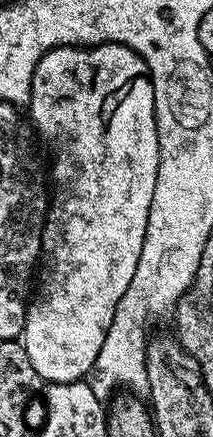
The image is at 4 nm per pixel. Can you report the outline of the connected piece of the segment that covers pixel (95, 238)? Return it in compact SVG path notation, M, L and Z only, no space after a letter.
M97 43L77 47L58 47L45 53L45 57L37 61L31 82L31 97L27 100L25 107L26 110L31 110L29 123L34 134L38 138L40 135L47 142L48 149L51 150L49 179L53 184L53 205L48 206L47 218L43 221L43 249L41 252L43 292L40 293L36 303L34 300L27 304L27 316L21 342L25 353L29 353L29 361L33 369L37 369L44 384L78 383L90 372L92 365L97 361L97 353L101 353L101 345L105 345L105 333L113 321L117 301L125 297L125 289L129 289L129 281L133 281L133 273L137 273L137 261L141 261L141 245L145 245L149 205L153 201L153 185L157 185L157 165L159 164L159 138L155 124L155 90L151 84L151 74L145 61L136 51L125 45Z

